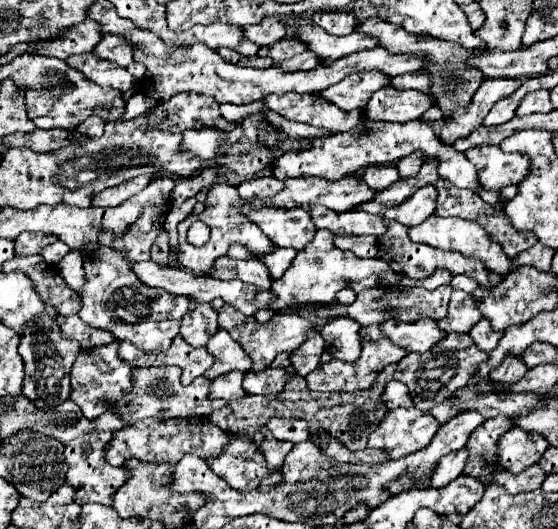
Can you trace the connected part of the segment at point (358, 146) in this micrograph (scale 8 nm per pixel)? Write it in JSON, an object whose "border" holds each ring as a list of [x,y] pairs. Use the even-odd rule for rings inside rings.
{"border":[[[363,115],[357,127],[353,127],[351,131],[335,133],[329,137],[311,137],[311,147],[299,149],[299,151],[287,151],[285,155],[281,155],[273,167],[273,175],[283,181],[289,177],[301,177],[301,175],[315,175],[327,181],[337,181],[369,165],[395,165],[399,159],[415,151],[421,151],[425,161],[435,159],[439,177],[447,179],[455,187],[479,189],[479,197],[489,205],[495,205],[499,201],[497,191],[485,191],[477,183],[475,167],[465,159],[465,155],[461,151],[455,151],[453,147],[441,145],[441,139],[433,133],[431,125],[421,119],[407,121],[407,123],[387,123],[387,121],[371,121]]]}

